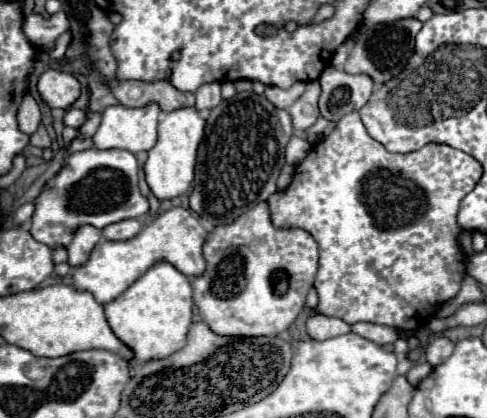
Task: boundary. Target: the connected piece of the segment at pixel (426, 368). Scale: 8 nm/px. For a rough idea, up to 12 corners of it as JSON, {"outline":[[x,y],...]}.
{"outline":[[414,363],[406,379],[416,385],[432,371],[430,363]]}

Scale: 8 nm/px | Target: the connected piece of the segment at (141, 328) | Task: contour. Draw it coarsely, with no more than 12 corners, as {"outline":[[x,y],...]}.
{"outline":[[158,261],[104,311],[130,365],[186,343],[192,287]]}

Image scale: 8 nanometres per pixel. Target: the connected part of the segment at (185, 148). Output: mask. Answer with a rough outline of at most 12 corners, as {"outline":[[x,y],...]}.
{"outline":[[196,107],[160,115],[146,181],[160,201],[194,181],[206,121]]}

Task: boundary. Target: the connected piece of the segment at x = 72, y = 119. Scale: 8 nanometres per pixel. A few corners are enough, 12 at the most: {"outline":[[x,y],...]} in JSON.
{"outline":[[68,109],[64,123],[78,129],[86,121],[86,113],[80,109]]}

